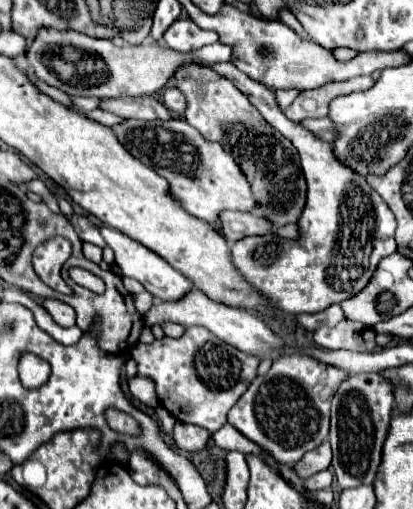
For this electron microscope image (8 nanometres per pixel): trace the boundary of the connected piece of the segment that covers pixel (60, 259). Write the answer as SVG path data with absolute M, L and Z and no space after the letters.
M54 236L34 250L32 258L34 270L46 285L58 292L70 294L70 288L61 276L64 262L70 256L72 256L72 244L62 236Z

